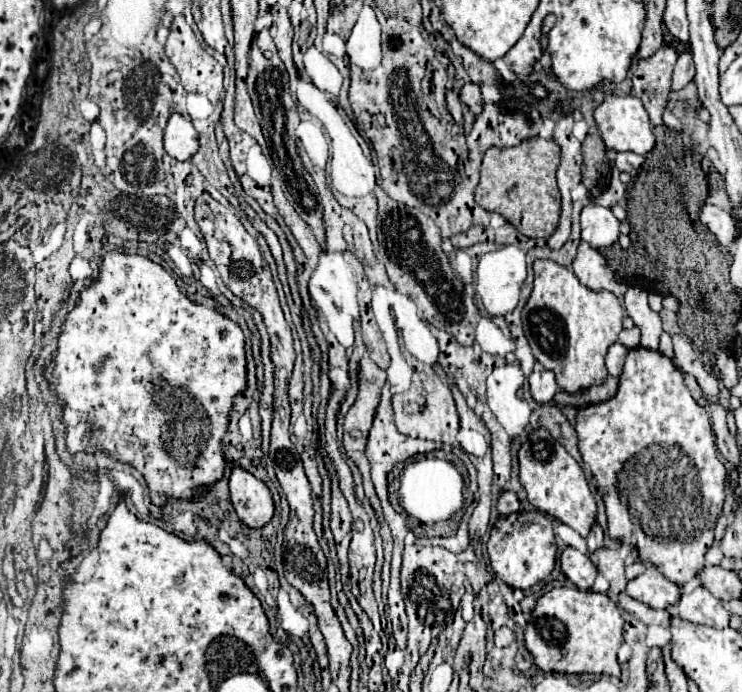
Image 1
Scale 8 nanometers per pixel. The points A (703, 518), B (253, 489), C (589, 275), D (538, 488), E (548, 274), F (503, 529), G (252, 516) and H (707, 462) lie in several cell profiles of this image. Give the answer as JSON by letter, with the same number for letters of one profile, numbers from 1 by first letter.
{"A":1,"B":2,"C":3,"D":4,"E":5,"F":6,"G":2,"H":1}

